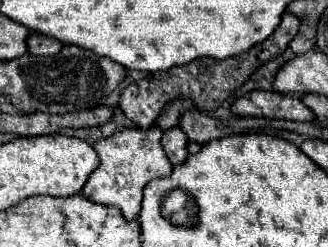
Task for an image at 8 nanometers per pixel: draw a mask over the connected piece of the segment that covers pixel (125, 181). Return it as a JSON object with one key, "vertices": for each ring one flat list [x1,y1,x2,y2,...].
{"vertices":[[155,125,153,129,123,129,113,133,111,137,99,139,93,143,93,149,97,151,101,165,89,175,83,195,95,203,101,205,113,205,123,209,125,219,135,219,139,209,141,209,141,199,143,199,143,189,151,179,157,177,167,177,173,169,169,163,163,147,161,147,161,129]]}

